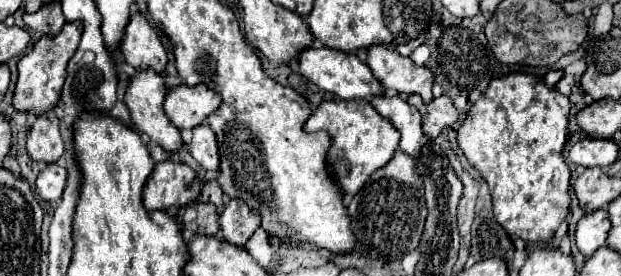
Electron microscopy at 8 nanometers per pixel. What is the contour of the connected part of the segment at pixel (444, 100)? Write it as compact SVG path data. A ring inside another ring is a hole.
M438 97L432 103L424 105L424 113L422 115L422 129L426 133L426 137L430 137L432 141L446 129L450 127L456 119L458 119L458 111L452 103L450 97Z

